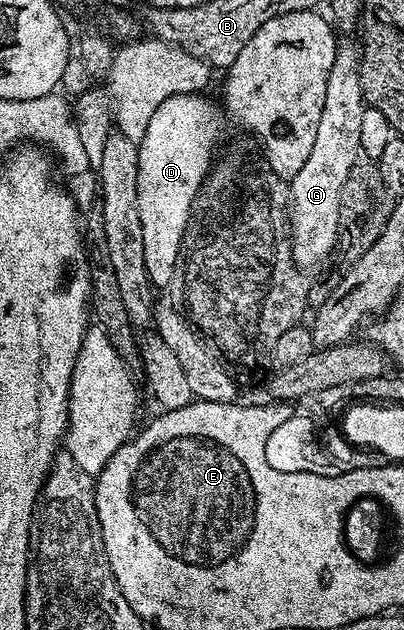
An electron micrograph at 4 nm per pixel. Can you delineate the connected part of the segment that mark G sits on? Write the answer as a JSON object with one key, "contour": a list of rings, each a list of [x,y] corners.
{"contour":[[[346,43],[339,47],[328,74],[328,90],[324,90],[324,110],[320,110],[320,126],[312,154],[296,174],[289,177],[290,238],[294,261],[303,270],[329,257],[335,251],[340,235],[335,229],[335,216],[340,210],[340,190],[348,174],[360,160],[360,121],[367,105],[362,95],[362,69],[357,47]]]}

